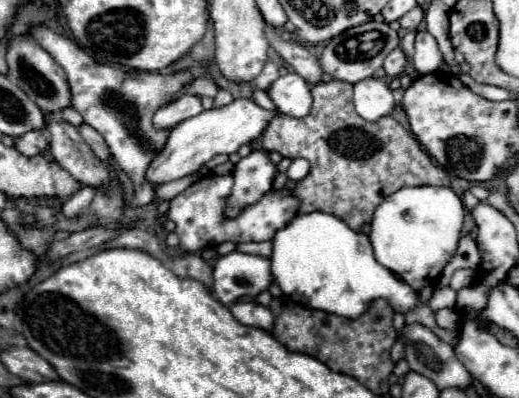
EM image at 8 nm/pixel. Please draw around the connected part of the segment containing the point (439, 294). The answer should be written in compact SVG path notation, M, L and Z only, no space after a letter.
M438 287L438 289L432 291L428 305L432 307L432 311L444 309L444 307L454 309L456 307L456 291L452 287Z

